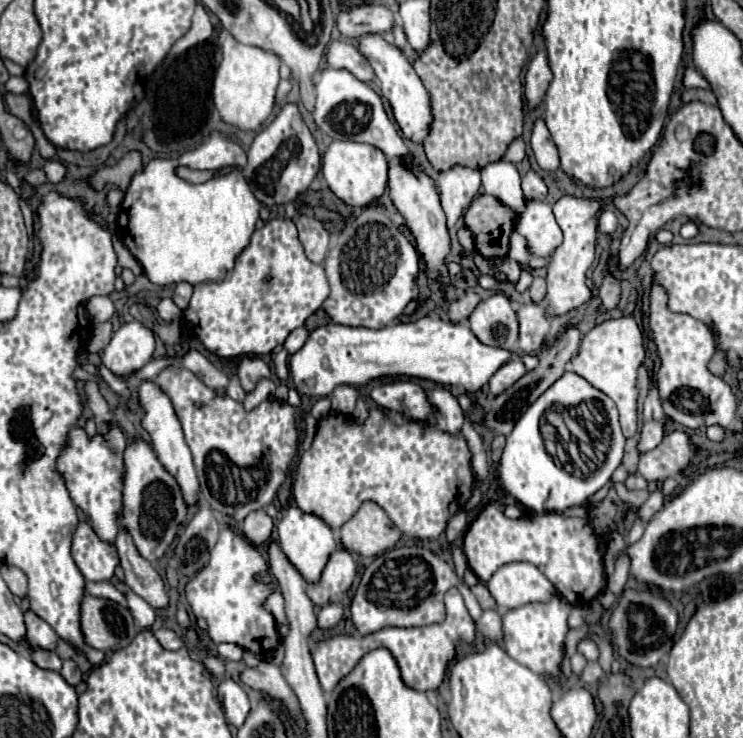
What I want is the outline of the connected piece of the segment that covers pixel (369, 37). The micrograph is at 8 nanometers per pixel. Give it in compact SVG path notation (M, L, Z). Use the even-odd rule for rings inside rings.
M366 33L366 35L358 37L356 43L358 43L360 53L372 65L372 69L376 73L376 79L380 83L382 95L390 101L394 117L396 117L402 133L410 141L416 141L416 143L424 141L426 129L430 129L430 97L428 97L420 77L412 69L412 65L408 63L408 59L402 55L402 51L394 43L384 41L384 37L378 35L378 33Z

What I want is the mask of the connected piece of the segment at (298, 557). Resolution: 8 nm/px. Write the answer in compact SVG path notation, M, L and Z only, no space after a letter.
M292 505L284 511L280 523L278 523L278 535L280 535L280 545L282 551L286 553L286 557L290 559L290 563L302 573L302 577L308 583L318 581L330 553L336 549L336 539L334 539L334 531L324 523L322 517L314 515L314 513L304 513L300 507Z

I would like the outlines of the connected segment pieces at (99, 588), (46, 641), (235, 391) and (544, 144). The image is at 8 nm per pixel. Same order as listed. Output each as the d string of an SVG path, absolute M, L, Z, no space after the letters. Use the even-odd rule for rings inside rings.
M102 581L102 583L86 583L86 593L90 595L96 595L96 597L106 597L106 599L112 599L112 601L118 601L122 605L126 605L126 597L108 581Z
M32 611L26 613L26 627L28 627L28 633L30 633L30 637L26 637L28 639L26 647L30 647L30 645L42 645L44 649L54 649L58 635L52 631L50 625L46 625L46 621L42 621Z
M232 377L230 385L228 385L228 395L230 395L234 401L238 401L238 403L244 403L244 399L246 399L246 391L240 387L240 383L238 383L236 377Z
M536 119L534 129L532 129L532 139L530 139L532 151L536 155L536 161L540 165L540 169L546 171L556 171L558 169L558 149L550 137L550 131L544 123L544 119Z

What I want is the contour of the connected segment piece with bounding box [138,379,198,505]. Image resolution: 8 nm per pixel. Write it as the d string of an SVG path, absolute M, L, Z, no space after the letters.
M146 379L138 385L138 403L140 403L140 411L142 411L142 427L150 433L152 447L154 447L158 459L162 461L162 465L166 467L168 473L174 473L178 485L182 485L186 503L188 505L196 503L198 501L198 479L196 479L196 471L194 471L194 463L192 463L192 453L186 445L182 425L176 417L170 397L158 387L158 383L154 379Z

